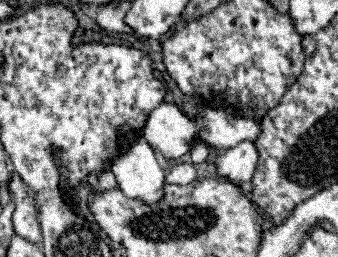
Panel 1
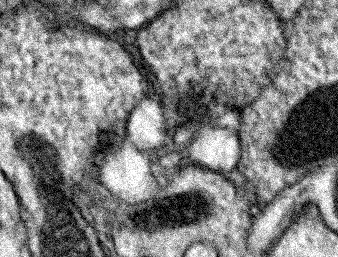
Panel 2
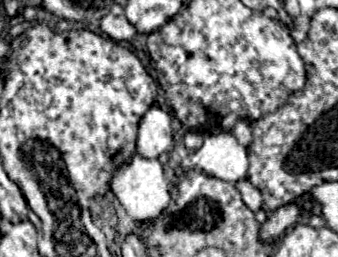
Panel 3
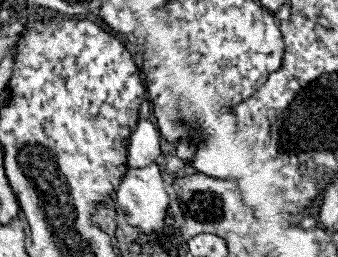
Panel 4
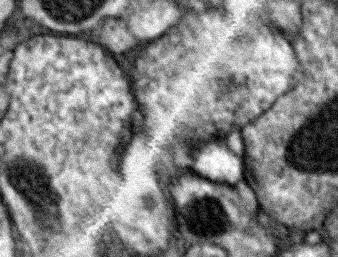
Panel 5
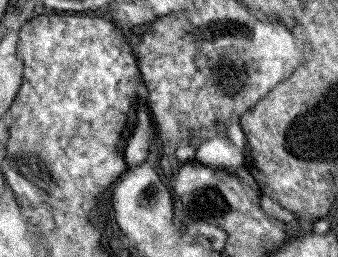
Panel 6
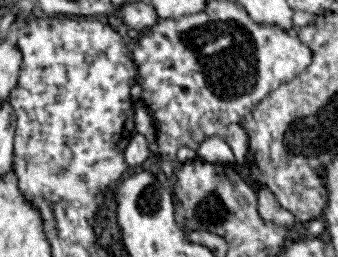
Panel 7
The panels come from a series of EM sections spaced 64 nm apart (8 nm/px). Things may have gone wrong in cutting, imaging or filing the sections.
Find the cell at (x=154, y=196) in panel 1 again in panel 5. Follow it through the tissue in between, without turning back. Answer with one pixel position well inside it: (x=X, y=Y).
(x=142, y=222)

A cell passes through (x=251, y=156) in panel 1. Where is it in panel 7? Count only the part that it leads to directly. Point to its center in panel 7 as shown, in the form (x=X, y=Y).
(x=214, y=151)

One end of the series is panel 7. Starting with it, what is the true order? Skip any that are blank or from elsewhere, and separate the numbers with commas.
7, 6, 5, 4, 3, 2, 1

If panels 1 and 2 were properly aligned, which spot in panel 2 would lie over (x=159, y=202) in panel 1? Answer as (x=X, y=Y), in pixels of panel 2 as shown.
(x=144, y=193)

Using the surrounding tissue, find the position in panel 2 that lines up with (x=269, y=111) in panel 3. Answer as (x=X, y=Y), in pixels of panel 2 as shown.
(x=254, y=100)

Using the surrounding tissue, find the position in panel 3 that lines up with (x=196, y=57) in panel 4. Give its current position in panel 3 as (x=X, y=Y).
(x=213, y=67)

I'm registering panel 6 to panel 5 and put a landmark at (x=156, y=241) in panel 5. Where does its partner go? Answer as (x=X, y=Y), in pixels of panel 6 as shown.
(x=154, y=227)

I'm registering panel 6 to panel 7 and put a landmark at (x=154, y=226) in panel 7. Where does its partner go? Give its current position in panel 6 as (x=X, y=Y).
(x=154, y=221)

